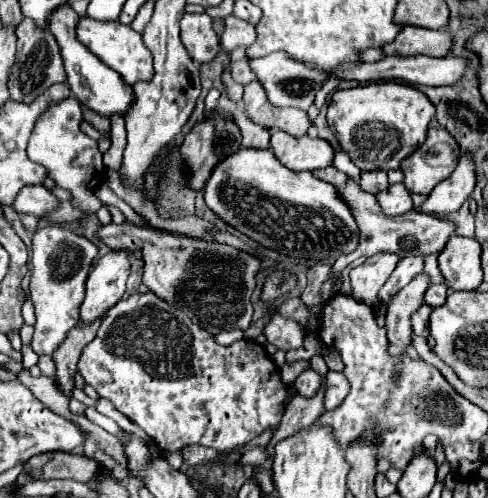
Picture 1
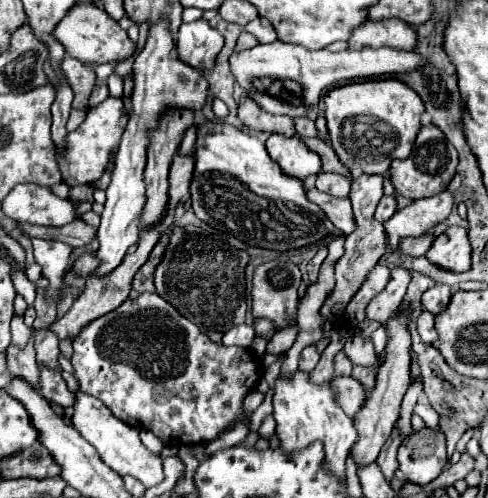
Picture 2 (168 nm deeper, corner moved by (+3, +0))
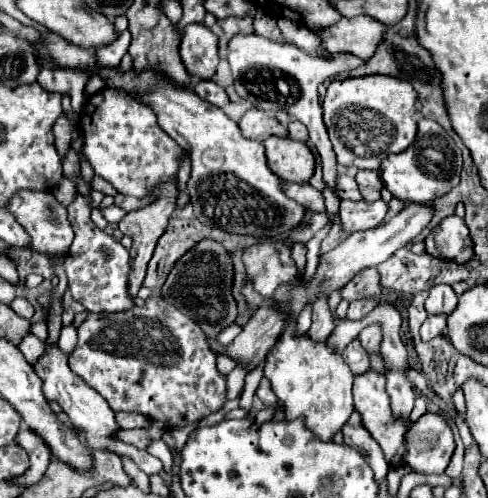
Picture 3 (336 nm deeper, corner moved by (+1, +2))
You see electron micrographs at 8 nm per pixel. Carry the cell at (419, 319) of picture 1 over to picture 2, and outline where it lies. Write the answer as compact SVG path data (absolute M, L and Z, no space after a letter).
M423 310L421 316L417 318L417 332L419 332L419 336L421 336L423 342L433 344L437 340L437 332L435 332L433 324L435 324L435 316L431 312Z

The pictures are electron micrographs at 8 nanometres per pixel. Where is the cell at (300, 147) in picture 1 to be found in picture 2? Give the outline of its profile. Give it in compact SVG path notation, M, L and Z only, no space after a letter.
M271 134L267 138L267 152L285 174L291 174L299 180L305 180L307 176L315 176L321 172L319 154L309 150L301 136L287 138L281 134Z

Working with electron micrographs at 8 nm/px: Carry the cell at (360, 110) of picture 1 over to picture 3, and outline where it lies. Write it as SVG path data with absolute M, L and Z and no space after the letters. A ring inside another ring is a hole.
M361 76L347 80L333 80L323 98L323 120L329 140L335 148L337 162L343 166L357 166L361 170L379 170L381 160L405 150L415 134L415 90L409 82L391 76ZM377 130L395 130L395 142L377 142Z

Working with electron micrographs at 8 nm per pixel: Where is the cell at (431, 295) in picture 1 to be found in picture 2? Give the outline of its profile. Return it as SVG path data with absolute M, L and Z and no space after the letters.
M435 284L423 294L421 306L433 314L439 314L441 310L447 308L449 300L451 300L451 288L445 284Z

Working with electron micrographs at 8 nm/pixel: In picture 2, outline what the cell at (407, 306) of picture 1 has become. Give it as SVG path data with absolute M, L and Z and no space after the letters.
M399 310L397 316L389 318L385 324L387 330L387 346L385 346L385 360L377 372L377 384L371 390L371 396L365 400L365 404L361 406L361 410L355 414L355 430L359 434L355 446L351 448L351 458L355 460L355 464L367 466L371 462L377 460L381 446L385 444L385 440L391 436L393 426L399 418L399 410L401 410L401 400L411 384L411 334L409 334L409 314Z

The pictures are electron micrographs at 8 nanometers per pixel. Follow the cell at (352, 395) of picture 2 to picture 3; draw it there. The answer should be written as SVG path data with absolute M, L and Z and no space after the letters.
M369 370L367 374L355 376L353 384L353 400L355 400L355 410L359 410L365 428L369 434L377 440L381 450L385 452L385 460L391 466L399 466L403 462L403 452L405 452L405 432L407 432L407 420L393 416L389 394L385 392L385 378L381 372Z

